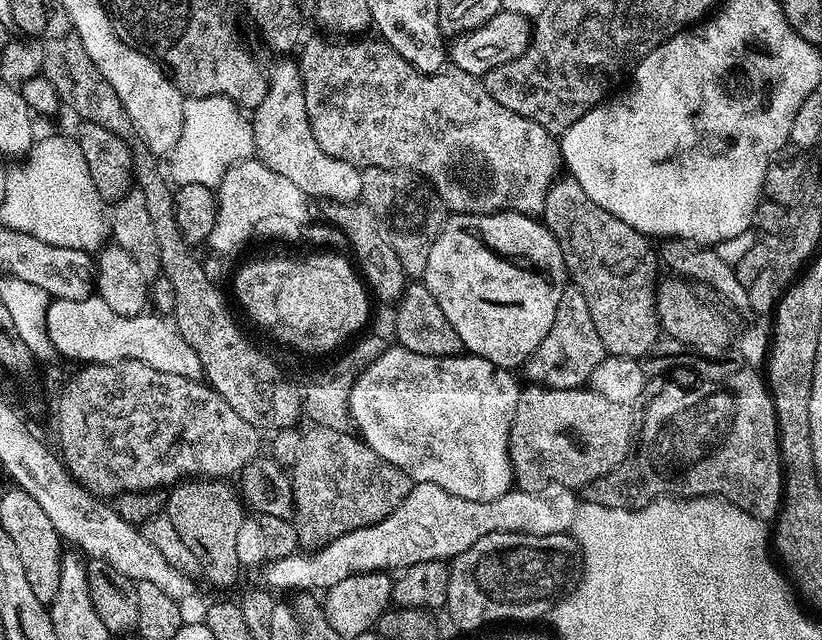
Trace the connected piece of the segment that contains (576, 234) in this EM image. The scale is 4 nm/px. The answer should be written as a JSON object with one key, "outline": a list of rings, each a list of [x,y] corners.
{"outline":[[[561,175],[561,180],[553,179],[544,194],[542,222],[554,234],[564,255],[564,267],[567,275],[574,279],[575,287],[582,290],[590,308],[590,318],[594,318],[594,326],[598,330],[598,338],[604,344],[605,353],[613,356],[630,356],[640,358],[647,354],[658,343],[658,321],[654,303],[654,281],[658,256],[651,248],[649,237],[643,236],[638,230],[626,226],[614,214],[602,210],[578,186],[578,182],[571,176]]]}

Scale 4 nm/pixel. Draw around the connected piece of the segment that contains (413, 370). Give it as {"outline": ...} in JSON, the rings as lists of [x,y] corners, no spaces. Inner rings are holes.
{"outline":[[[389,346],[376,360],[363,369],[351,382],[352,389],[346,392],[348,397],[348,416],[361,440],[378,454],[378,458],[386,458],[394,466],[398,466],[413,481],[421,484],[442,486],[450,494],[460,496],[463,500],[479,502],[479,500],[496,500],[508,492],[512,484],[512,460],[508,457],[508,439],[514,436],[516,407],[520,401],[521,385],[516,385],[514,377],[508,373],[507,367],[490,362],[481,356],[461,354],[458,356],[427,356],[411,352],[399,346]]]}

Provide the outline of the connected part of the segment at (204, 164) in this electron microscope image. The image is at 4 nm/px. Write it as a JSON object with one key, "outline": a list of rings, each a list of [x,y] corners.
{"outline":[[[194,96],[184,101],[184,122],[180,139],[170,153],[176,163],[181,181],[215,185],[228,168],[254,152],[252,130],[247,119],[240,117],[241,109],[229,96]]]}

